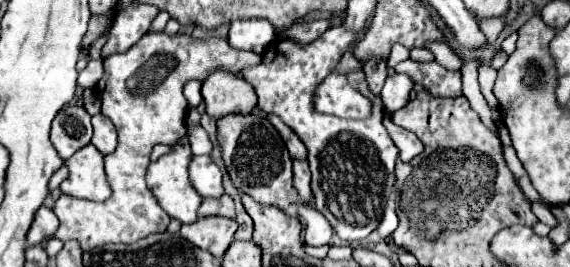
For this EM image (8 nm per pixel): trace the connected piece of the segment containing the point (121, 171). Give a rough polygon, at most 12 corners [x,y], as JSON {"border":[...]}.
{"border":[[149,33],[105,59],[111,199],[61,195],[83,251],[165,231],[147,189],[155,145],[187,133],[183,85],[259,55],[225,39]]}

